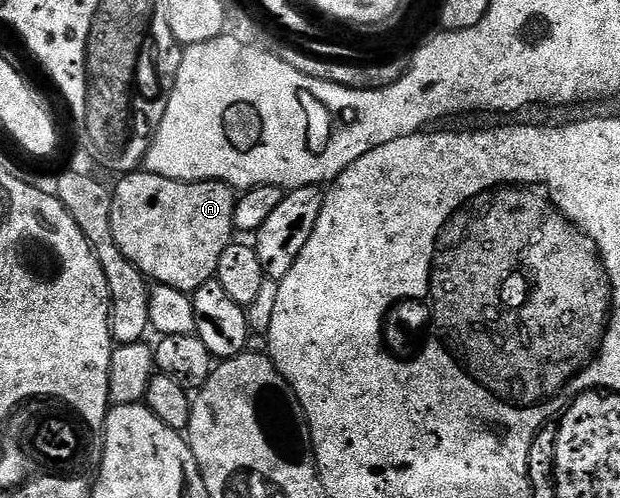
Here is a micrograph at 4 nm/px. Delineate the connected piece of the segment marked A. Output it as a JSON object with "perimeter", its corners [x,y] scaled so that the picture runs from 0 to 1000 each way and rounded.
{"perimeter":[[[235,343],[200,347],[187,363],[192,365],[182,371],[179,392],[179,446],[182,480],[189,480],[189,496],[195,496],[202,520],[248,570],[285,576],[294,588],[313,590],[342,562],[350,528],[356,528],[356,504],[374,492],[381,474],[376,448],[381,382],[355,363],[287,363]]]}

